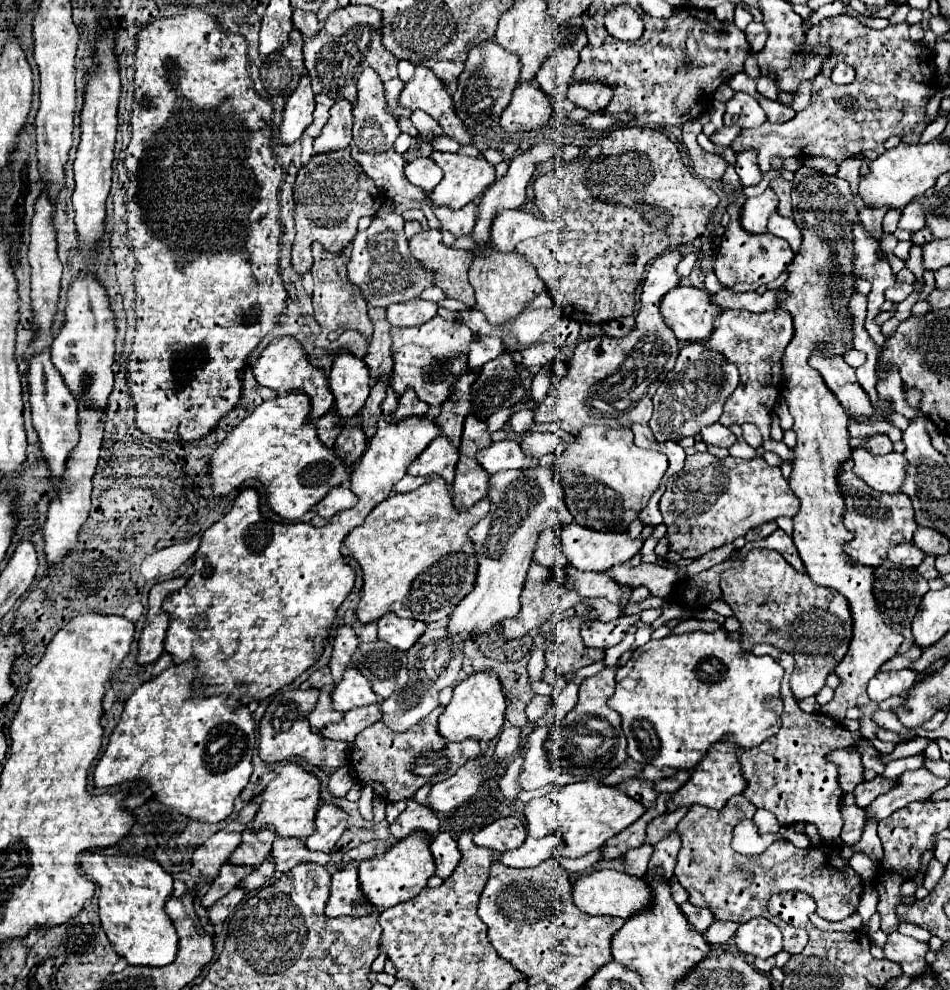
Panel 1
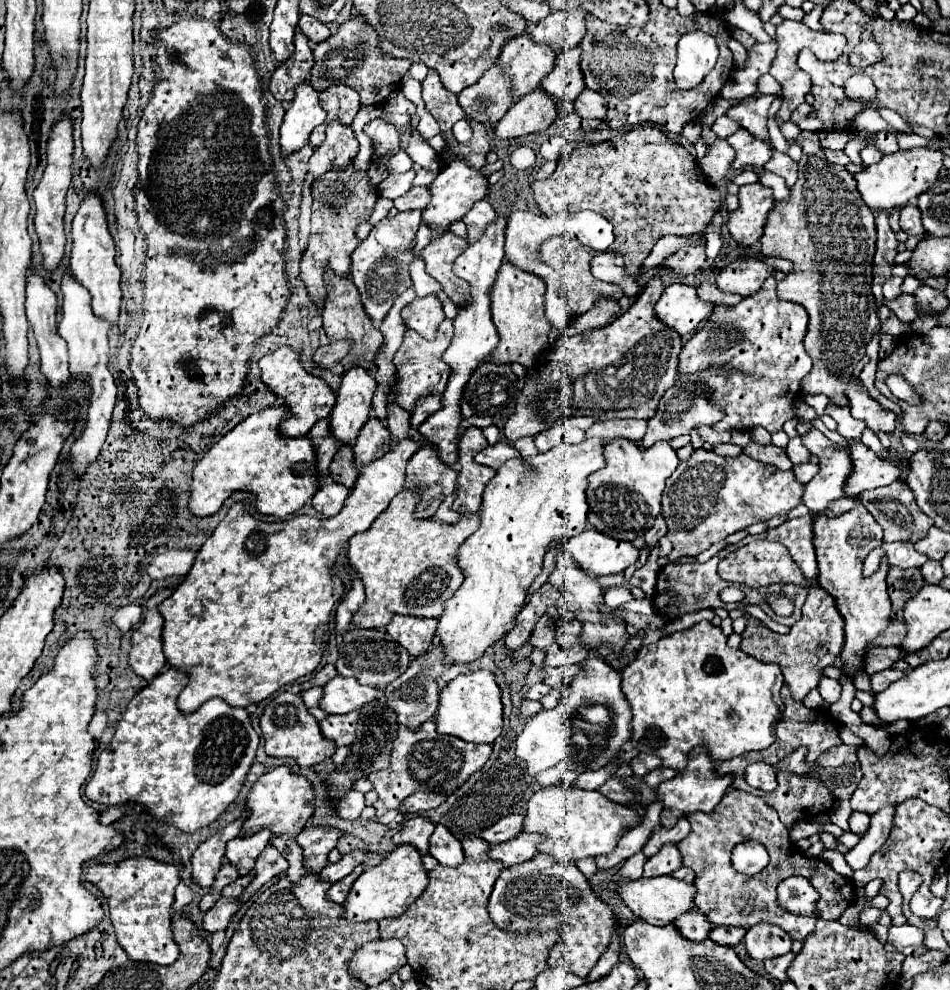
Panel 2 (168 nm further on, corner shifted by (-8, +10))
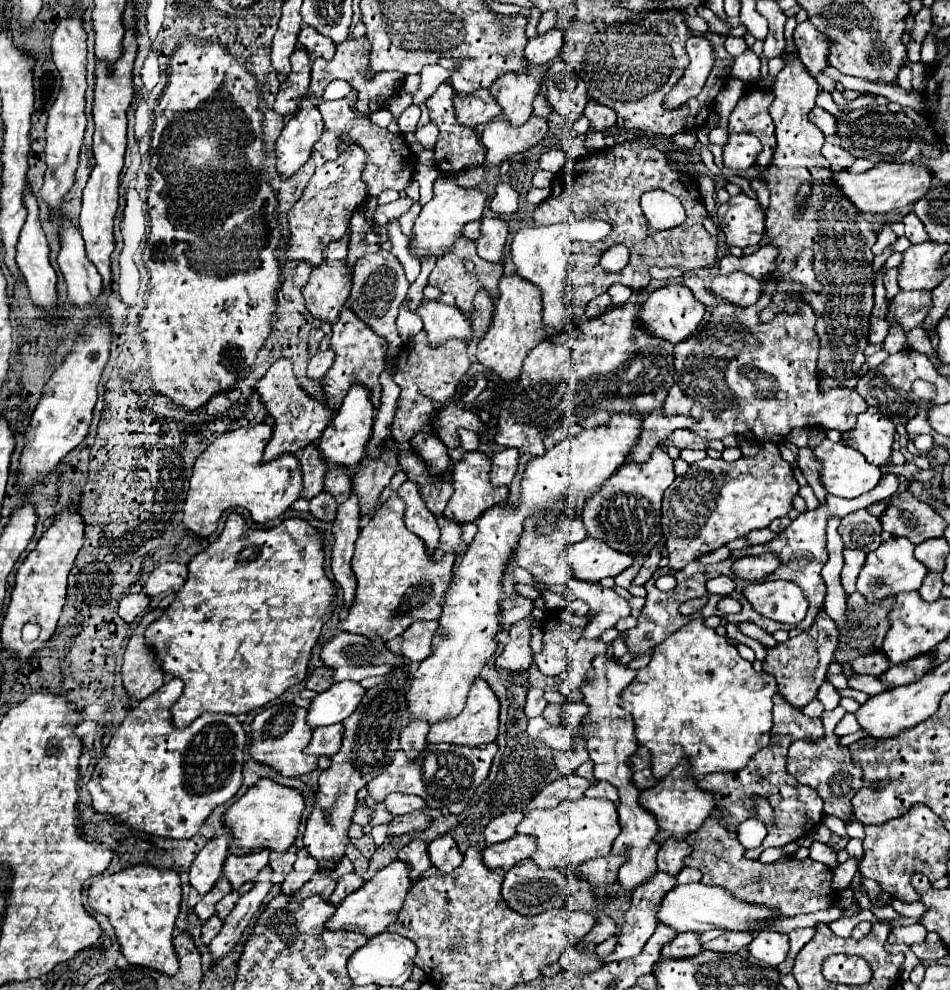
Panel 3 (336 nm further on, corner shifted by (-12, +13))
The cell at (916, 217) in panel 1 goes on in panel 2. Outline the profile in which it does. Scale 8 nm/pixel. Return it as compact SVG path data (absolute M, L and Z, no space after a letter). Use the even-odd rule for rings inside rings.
M906 205L900 211L900 229L906 231L908 235L924 235L922 223L920 223L920 213L916 205Z

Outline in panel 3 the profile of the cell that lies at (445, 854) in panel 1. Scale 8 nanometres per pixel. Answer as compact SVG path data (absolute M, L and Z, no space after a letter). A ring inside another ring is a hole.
M442 834L436 840L432 840L428 844L428 854L430 854L432 864L444 874L458 868L464 858L462 852L458 850L458 844L454 842L454 838L450 834Z

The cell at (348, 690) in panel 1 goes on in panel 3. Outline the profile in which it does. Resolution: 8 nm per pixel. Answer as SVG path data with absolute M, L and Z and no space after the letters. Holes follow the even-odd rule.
M334 682L326 692L320 692L312 700L306 722L312 728L342 722L358 708L364 696L366 690L356 682Z

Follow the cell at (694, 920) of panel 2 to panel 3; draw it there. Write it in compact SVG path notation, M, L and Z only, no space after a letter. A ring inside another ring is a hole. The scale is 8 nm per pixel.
M678 934L670 944L662 948L662 958L688 958L702 950L700 934Z

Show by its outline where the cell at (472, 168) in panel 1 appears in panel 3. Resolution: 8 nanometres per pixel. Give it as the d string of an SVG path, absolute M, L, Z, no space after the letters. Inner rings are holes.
M440 174L434 182L434 198L422 206L420 216L412 228L414 232L414 248L416 256L422 258L426 252L432 256L444 254L458 236L462 236L462 228L470 220L480 220L486 204L486 194L476 188L462 188L454 176Z

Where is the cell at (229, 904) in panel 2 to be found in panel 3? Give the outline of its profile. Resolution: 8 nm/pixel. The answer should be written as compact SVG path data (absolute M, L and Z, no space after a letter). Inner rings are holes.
M214 914L210 920L206 920L204 926L202 926L202 940L204 940L204 944L210 944L210 940L220 932L220 928L222 928L222 920L220 920L218 914Z

